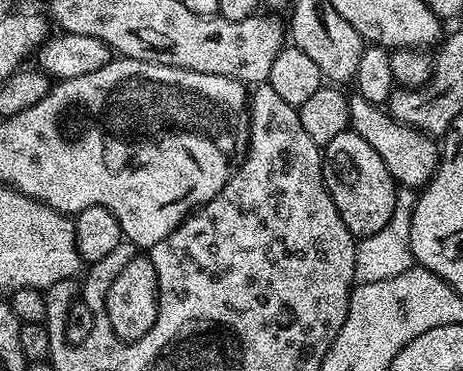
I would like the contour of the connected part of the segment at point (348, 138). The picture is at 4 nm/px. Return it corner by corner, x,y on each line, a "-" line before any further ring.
352,132
335,136
335,140
323,148
321,167
327,192
354,238
375,236
375,232
380,232
387,220
391,220
399,187
391,172
387,172
387,164
379,160
379,152
375,152
367,140

